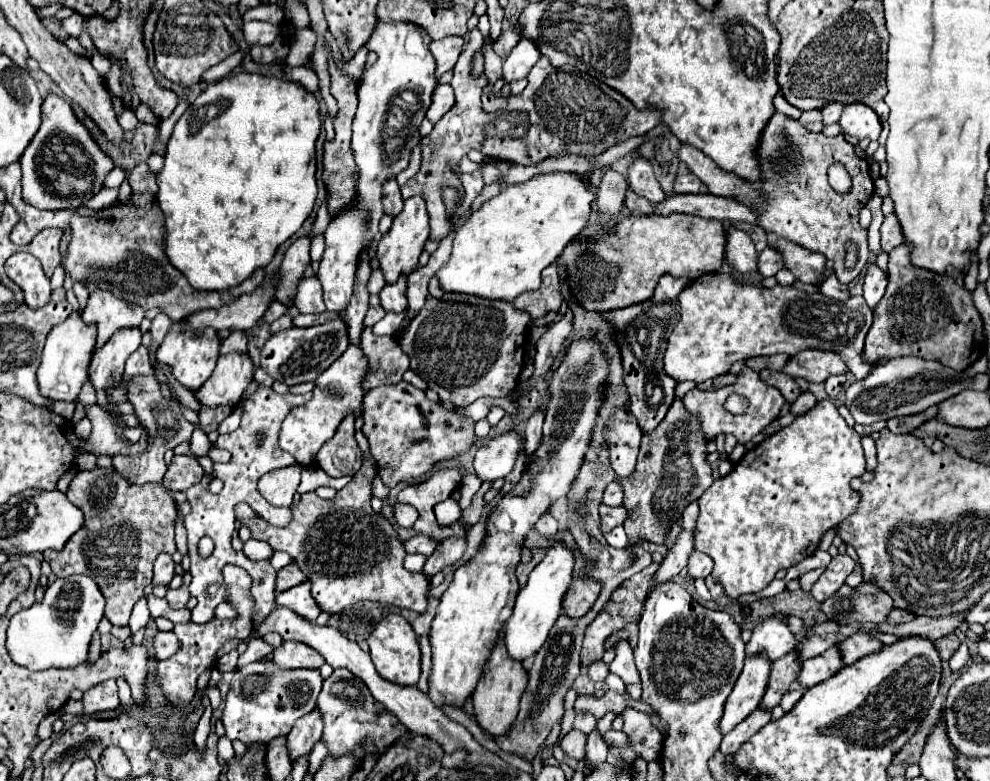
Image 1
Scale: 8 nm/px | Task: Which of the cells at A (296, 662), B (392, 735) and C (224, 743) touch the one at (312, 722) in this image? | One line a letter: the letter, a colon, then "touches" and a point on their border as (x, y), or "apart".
A: apart
B: touches (322, 723)
C: apart

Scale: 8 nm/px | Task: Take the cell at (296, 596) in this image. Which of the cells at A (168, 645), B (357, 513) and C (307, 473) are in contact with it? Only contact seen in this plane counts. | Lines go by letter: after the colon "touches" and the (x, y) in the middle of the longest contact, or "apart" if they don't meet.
A: apart
B: touches (311, 595)
C: apart

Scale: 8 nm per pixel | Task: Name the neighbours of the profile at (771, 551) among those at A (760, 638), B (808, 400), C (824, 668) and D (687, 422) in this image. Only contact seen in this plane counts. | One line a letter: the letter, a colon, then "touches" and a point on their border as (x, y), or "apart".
A: apart
B: touches (808, 409)
C: apart
D: touches (706, 489)

